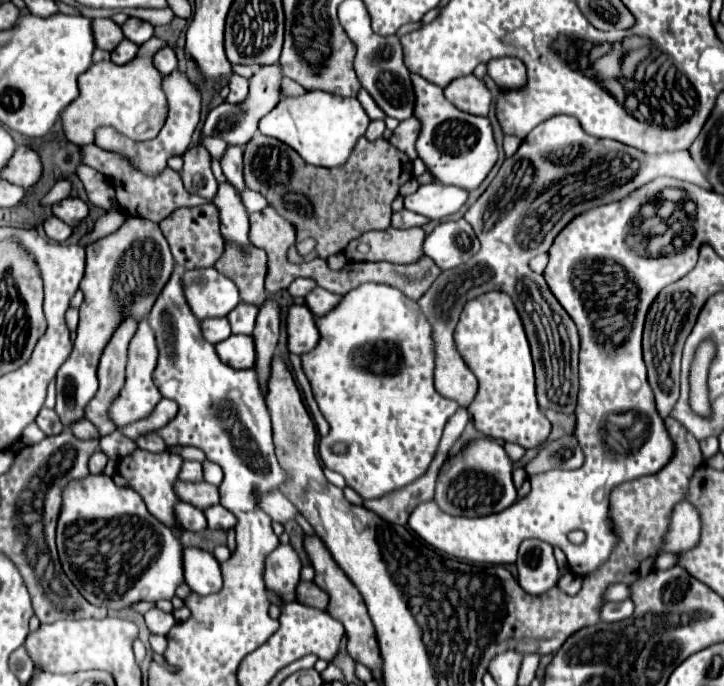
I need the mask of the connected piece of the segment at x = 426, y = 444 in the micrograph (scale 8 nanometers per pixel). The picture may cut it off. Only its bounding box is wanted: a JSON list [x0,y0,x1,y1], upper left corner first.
[301,282,459,500]

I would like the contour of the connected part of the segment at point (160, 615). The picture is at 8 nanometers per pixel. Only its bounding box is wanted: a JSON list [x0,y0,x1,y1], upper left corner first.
[145,608,175,636]

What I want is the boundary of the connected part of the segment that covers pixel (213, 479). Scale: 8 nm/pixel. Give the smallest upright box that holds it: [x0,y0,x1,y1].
[203,460,223,486]

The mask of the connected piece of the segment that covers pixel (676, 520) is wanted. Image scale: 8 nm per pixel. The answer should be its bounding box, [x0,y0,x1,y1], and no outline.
[663,502,701,552]

